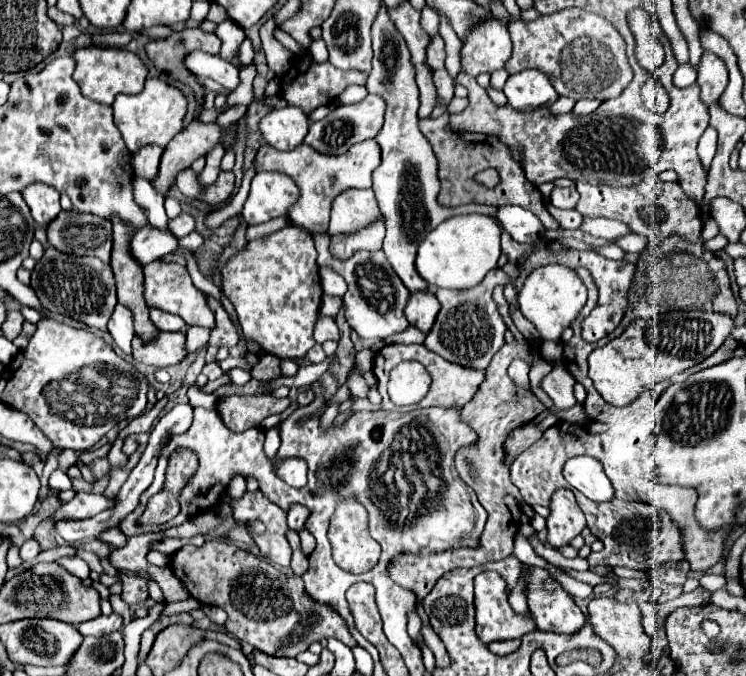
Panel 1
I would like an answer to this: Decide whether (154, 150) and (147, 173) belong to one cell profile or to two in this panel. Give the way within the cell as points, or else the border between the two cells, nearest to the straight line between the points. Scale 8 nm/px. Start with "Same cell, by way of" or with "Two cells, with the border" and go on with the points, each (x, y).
Same cell, by way of (148, 162)

